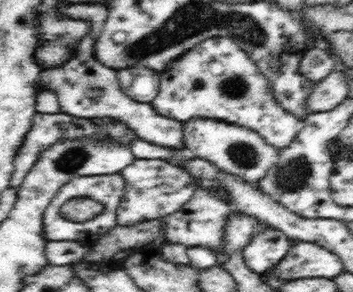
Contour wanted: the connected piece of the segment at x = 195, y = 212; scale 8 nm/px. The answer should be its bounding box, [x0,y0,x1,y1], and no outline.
[160,188,235,264]

